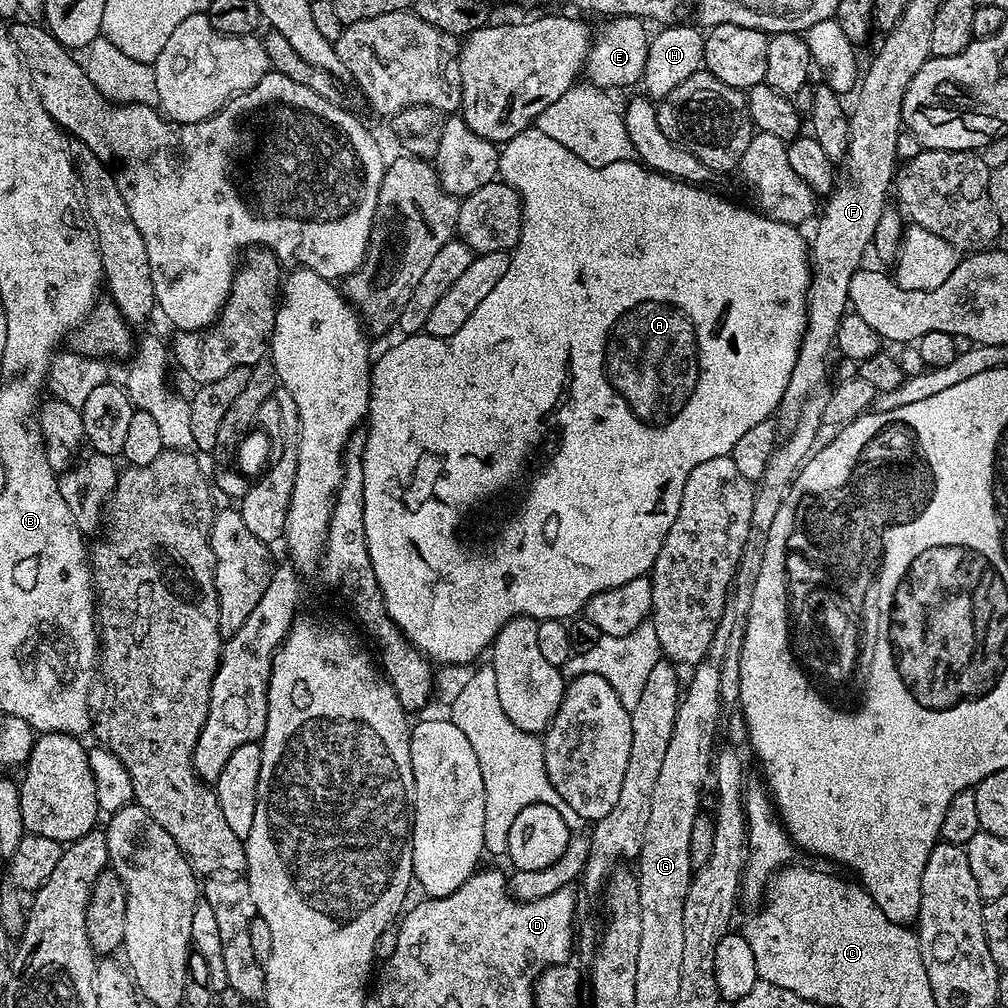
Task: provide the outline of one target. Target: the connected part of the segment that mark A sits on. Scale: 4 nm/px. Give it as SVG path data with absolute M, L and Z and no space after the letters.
M533 126L533 127L531 127L531 128L527 128L527 129L526 129L526 130L522 130L522 134L514 134L514 138L510 138L510 139L509 139L509 140L508 140L508 141L506 141L506 143L505 143L505 144L504 144L504 145L503 145L503 147L501 147L501 148L500 148L500 171L499 171L499 173L498 173L498 176L499 176L499 179L501 179L501 180L503 180L503 181L504 181L504 183L506 183L506 184L508 184L508 185L509 185L509 186L510 186L510 187L511 187L511 188L513 188L513 190L514 190L514 191L515 191L515 192L518 192L518 193L519 193L519 194L520 194L520 205L521 205L521 206L522 206L522 226L521 226L521 227L520 227L520 241L518 241L518 242L517 242L517 244L516 244L516 246L515 246L515 248L513 248L513 249L511 249L511 252L510 252L510 255L509 255L509 257L508 257L508 269L507 269L507 270L506 270L506 274L502 274L502 279L501 279L501 280L499 280L499 282L498 282L498 286L494 286L494 290L490 290L490 294L486 294L486 298L482 298L482 303L480 303L480 305L479 305L479 306L478 306L478 310L474 310L474 314L470 314L470 318L466 318L466 322L462 322L462 326L458 326L458 330L454 330L454 334L450 334L450 335L449 335L449 336L447 336L447 337L446 337L446 338L434 338L434 337L433 337L433 336L429 336L429 335L427 335L427 334L417 334L417 335L414 335L414 336L404 336L404 337L403 337L403 338L400 338L400 341L398 341L398 342L397 342L397 344L396 344L396 345L394 345L394 346L393 346L393 348L388 348L388 349L386 349L386 350L385 350L385 352L384 352L384 353L382 353L382 354L381 354L381 356L380 356L380 357L378 357L378 358L377 358L377 357L375 357L375 360L374 360L374 363L373 363L373 365L372 365L372 385L371 385L371 386L370 386L370 402L369 402L369 403L368 403L368 415L367 415L367 417L366 417L366 429L367 429L367 428L368 428L368 432L367 432L367 431L366 431L366 435L365 435L365 436L364 436L364 451L363 451L363 453L362 453L362 455L363 455L363 457L364 457L364 461L363 461L363 462L362 462L362 487L363 487L363 490L364 490L364 542L365 542L365 544L367 544L367 546L368 546L368 557L369 557L369 558L370 558L370 562L371 562L371 563L372 563L372 573L373 573L373 574L374 574L374 578L375 578L375 579L376 579L376 585L378 585L378 587L379 587L379 588L380 588L380 599L381 599L381 601L382 601L382 608L383 608L383 611L384 611L384 612L385 612L385 613L386 613L386 615L387 615L387 617L388 617L388 619L389 619L389 620L391 620L391 621L392 621L392 623L393 623L393 624L395 624L395 625L396 625L396 627L397 627L397 629L399 629L399 631L400 631L400 632L401 632L401 633L402 633L402 635L403 635L403 637L404 637L404 639L405 639L405 640L407 640L407 641L408 641L408 643L409 643L409 644L411 644L411 645L412 645L412 647L413 647L413 648L416 648L416 649L418 649L418 650L419 650L419 651L420 651L420 652L423 652L423 653L424 653L424 655L425 655L425 656L427 656L427 657L428 657L428 659L429 659L429 661L432 661L432 662L435 662L435 663L436 663L436 664L437 664L437 665L439 665L439 664L438 664L438 663L440 663L440 664L464 664L464 663L466 663L466 662L467 662L467 660L472 660L472 659L474 659L474 658L475 658L475 656L476 656L476 655L478 655L478 654L479 654L479 652L480 652L480 651L482 651L482 650L483 650L483 648L484 648L484 651L485 651L485 649L487 649L487 648L488 648L488 647L489 647L489 645L491 645L491 643L492 643L492 641L493 641L493 640L495 640L495 638L496 638L496 635L497 635L497 634L498 634L498 630L499 630L499 629L500 629L500 628L501 628L501 627L502 627L502 626L506 626L506 622L510 622L510 621L511 621L511 620L512 620L512 618L513 618L513 616L530 616L530 617L532 617L532 619L533 619L533 620L535 620L535 621L537 621L537 622L539 622L539 621L541 621L541 620L563 620L563 621L567 621L567 620L568 620L568 619L569 619L569 618L572 618L572 617L575 617L575 616L576 616L576 615L577 615L577 614L580 614L580 613L583 613L583 610L584 610L584 608L585 608L585 606L587 606L587 605L588 605L588 599L590 599L590 598L591 598L591 596L593 596L593 595L594 595L594 594L598 594L598 593L599 593L599 592L601 592L601 591L602 591L602 590L610 590L610 589L611 589L611 588L617 588L617 587L618 587L618 586L622 586L622 585L623 585L623 584L625 584L625 583L626 583L626 582L630 582L630 581L631 581L631 580L633 580L633 579L634 579L634 578L638 578L638 577L639 577L639 576L648 576L648 575L649 575L649 573L651 573L651 570L652 570L652 563L654 563L654 562L655 562L655 561L656 561L656 559L657 559L657 558L658 558L658 550L662 550L662 542L663 542L663 541L664 541L664 539L665 539L665 538L666 538L666 534L667 534L667 533L668 533L668 531L669 531L669 530L670 530L670 526L674 526L674 518L678 518L678 506L679 506L679 505L680 505L680 503L681 503L681 502L682 502L682 490L683 490L683 489L684 489L684 487L685 487L685 486L686 486L686 478L687 478L687 477L688 477L688 475L689 475L689 474L690 474L690 470L694 470L694 466L698 466L698 465L699 465L699 464L701 464L701 463L702 463L702 462L710 462L710 458L718 458L718 457L719 457L719 456L726 456L726 455L729 455L729 453L731 453L731 451L732 451L732 447L733 447L733 446L734 446L734 442L738 442L738 438L742 438L742 434L746 434L746 430L750 430L750 426L758 426L758 422L762 422L762 421L763 421L763 420L766 420L766 419L769 419L769 417L771 417L771 416L772 416L772 415L773 415L773 413L775 413L775 412L776 412L776 411L777 411L777 409L779 409L779 407L780 407L780 399L782 399L782 397L783 397L783 396L784 396L784 383L786 383L786 382L790 382L790 369L788 369L788 352L764 352L764 224L756 224L756 218L763 218L763 217L764 217L764 213L763 213L763 212L761 212L761 211L759 211L759 210L748 210L748 211L747 211L747 212L743 212L743 210L742 210L742 209L740 209L740 208L739 208L739 206L738 206L738 205L736 205L736 204L731 204L731 202L730 202L730 201L728 201L728 200L723 200L723 198L722 198L722 197L720 197L720 196L719 196L719 194L718 194L718 193L716 193L716 192L707 192L707 190L706 190L706 189L708 189L708 188L707 188L707 187L704 187L704 186L701 186L701 185L699 185L699 184L689 184L689 183L688 183L688 182L686 182L686 181L682 181L682 180L676 180L676 179L675 179L675 178L674 178L674 177L670 177L670 176L664 176L664 175L663 175L663 174L662 174L662 173L658 173L658 172L654 172L654 171L649 171L649 170L648 170L648 168L646 168L646 167L645 167L645 166L644 166L644 164L642 164L642 163L640 163L640 162L637 162L637 161L636 161L636 160L635 160L635 159L631 159L631 160L622 160L622 161L616 161L616 162L611 162L611 164L610 164L610 165L604 165L604 166L602 166L602 167L601 167L601 168L599 168L599 167L598 167L598 166L594 166L594 165L588 165L588 164L587 164L587 163L586 163L586 162L584 162L584 161L583 161L583 160L582 160L582 158L578 158L578 157L576 157L576 156L575 156L575 154L574 154L574 153L572 153L572 152L571 152L571 151L570 151L570 150L568 150L568 149L567 149L567 148L566 148L566 146L562 146L562 144L561 144L561 142L556 142L556 141L555 141L555 140L554 140L554 139L552 139L552 138L550 138L550 136L549 136L549 135L547 135L547 134L544 134L544 133L543 133L543 132L542 132L542 130L540 130L540 129L538 129L538 128L536 128L536 127L535 127L535 126Z

